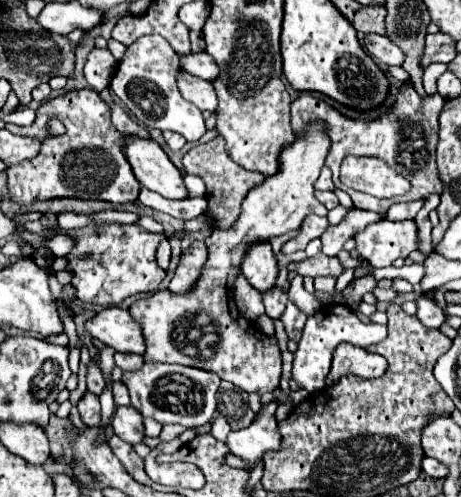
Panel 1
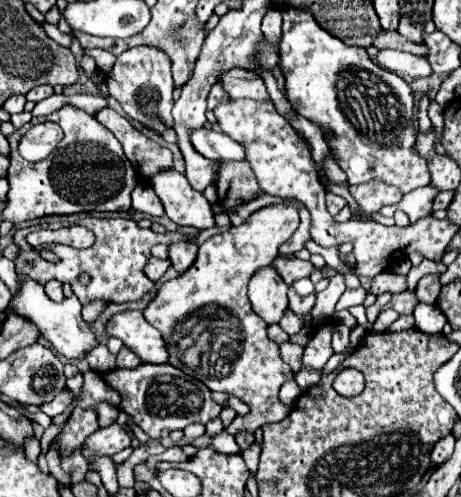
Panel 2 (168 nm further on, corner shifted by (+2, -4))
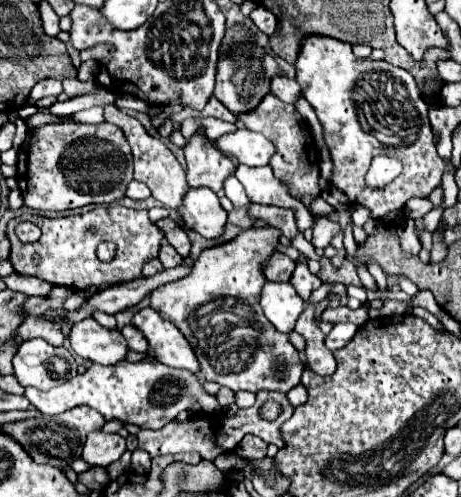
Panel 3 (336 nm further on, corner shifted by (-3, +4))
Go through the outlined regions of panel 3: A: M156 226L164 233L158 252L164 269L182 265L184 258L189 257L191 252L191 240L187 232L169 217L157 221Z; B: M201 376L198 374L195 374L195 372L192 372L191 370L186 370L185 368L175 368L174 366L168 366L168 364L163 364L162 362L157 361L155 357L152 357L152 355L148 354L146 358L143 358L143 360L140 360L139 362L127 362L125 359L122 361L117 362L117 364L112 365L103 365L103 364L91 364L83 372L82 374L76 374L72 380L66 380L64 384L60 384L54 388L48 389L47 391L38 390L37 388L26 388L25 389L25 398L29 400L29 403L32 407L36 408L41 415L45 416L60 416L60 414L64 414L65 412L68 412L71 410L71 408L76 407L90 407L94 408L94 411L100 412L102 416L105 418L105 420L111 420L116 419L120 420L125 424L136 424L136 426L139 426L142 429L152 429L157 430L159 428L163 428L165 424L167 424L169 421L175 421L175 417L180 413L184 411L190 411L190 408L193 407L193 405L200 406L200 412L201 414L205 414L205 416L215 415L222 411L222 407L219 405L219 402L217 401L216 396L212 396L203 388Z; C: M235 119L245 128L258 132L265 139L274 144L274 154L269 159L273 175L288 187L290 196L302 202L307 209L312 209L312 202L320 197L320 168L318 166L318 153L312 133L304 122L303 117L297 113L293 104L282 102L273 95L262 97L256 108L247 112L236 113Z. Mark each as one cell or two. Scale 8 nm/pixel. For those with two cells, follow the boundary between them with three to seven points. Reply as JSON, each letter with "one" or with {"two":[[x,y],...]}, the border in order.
{"A":{"two":[[164,236],[167,242],[183,259]]},"B":"one","C":"one"}

